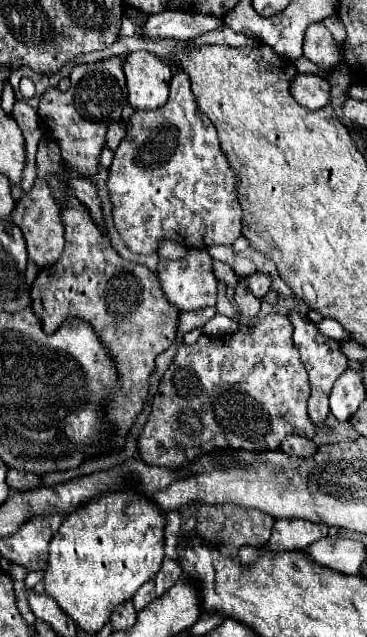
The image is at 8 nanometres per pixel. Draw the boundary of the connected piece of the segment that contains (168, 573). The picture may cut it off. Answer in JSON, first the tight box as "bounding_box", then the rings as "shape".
{"bounding_box":[155,558,181,596],"shape":[[[163,558],[163,564],[161,564],[161,570],[157,572],[157,576],[155,576],[155,584],[157,584],[157,594],[159,596],[163,596],[165,592],[167,592],[167,588],[171,588],[171,586],[175,586],[177,584],[177,580],[181,578],[181,566],[175,562],[175,560],[171,560],[171,558]]]}

